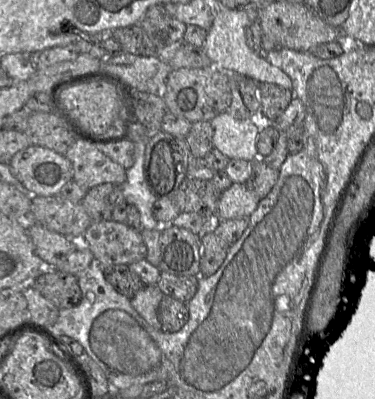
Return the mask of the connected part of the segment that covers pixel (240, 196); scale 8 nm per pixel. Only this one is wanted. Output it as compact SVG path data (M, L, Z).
M232 183L221 193L215 219L249 218L260 200L246 183Z

